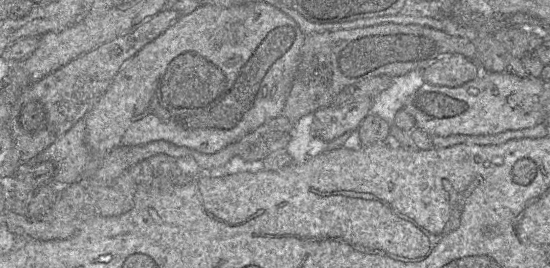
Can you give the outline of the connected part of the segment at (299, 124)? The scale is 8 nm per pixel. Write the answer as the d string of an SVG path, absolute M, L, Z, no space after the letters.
M313 113L300 118L294 123L292 137L286 146L292 157L292 163L302 163L328 151L328 143L313 131Z

